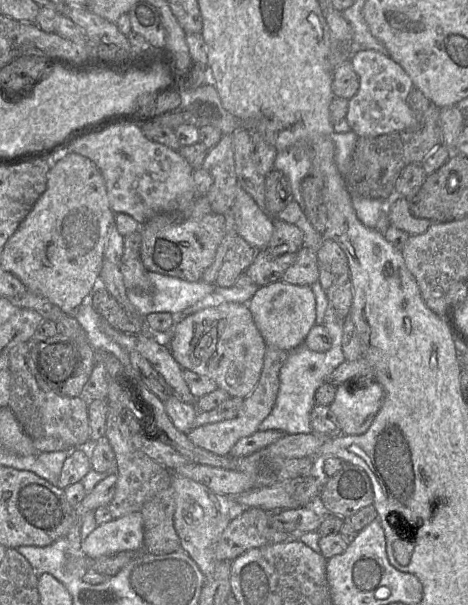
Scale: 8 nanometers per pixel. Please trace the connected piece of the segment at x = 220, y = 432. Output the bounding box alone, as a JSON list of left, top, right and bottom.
[187,346,290,456]

